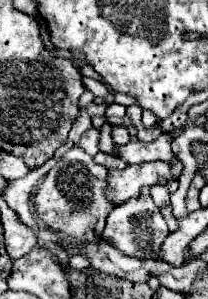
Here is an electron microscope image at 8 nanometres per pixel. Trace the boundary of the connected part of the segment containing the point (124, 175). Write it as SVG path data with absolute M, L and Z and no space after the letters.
M144 162L128 164L124 170L110 170L108 174L108 198L122 204L128 198L138 198L140 188L146 184L158 184L160 180L172 182L172 166L168 162Z

